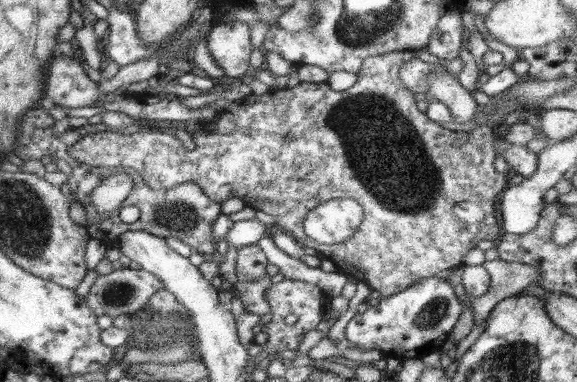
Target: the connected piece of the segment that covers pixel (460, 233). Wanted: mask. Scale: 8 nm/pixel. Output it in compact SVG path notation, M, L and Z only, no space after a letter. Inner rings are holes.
M418 50L393 51L390 53L371 55L370 57L367 57L366 59L364 59L364 63L362 64L362 68L360 68L360 72L358 72L356 84L351 89L346 89L346 91L333 91L328 86L327 82L322 84L300 82L300 84L296 85L296 87L294 87L293 89L275 89L269 91L264 95L254 95L252 93L249 93L248 95L246 95L246 97L242 97L239 100L231 101L230 104L228 104L228 106L224 107L223 109L218 109L218 112L216 112L216 116L214 116L214 118L212 118L210 122L202 122L198 124L193 135L192 143L194 143L194 145L192 146L183 146L183 143L175 138L174 133L168 130L141 128L140 130L138 130L138 132L133 134L120 134L118 132L118 129L110 129L108 131L88 133L88 135L84 135L84 137L78 139L78 141L74 142L73 145L70 146L68 152L70 152L70 157L74 158L79 163L88 165L88 167L90 167L91 169L101 169L103 167L118 167L119 165L124 168L133 167L134 169L136 169L136 171L138 171L138 173L141 174L144 183L154 190L160 190L160 188L170 188L172 186L177 186L178 184L183 184L184 182L192 181L197 186L200 186L200 188L202 188L202 192L204 192L204 194L206 194L206 196L208 196L208 198L210 198L210 200L214 202L223 202L226 201L226 199L238 197L238 199L242 199L242 201L244 201L246 206L250 206L254 210L256 209L264 211L264 213L272 215L272 217L276 219L276 222L274 224L276 227L284 229L284 231L288 231L288 233L292 234L292 237L294 237L294 239L296 239L296 241L298 241L303 247L312 247L312 249L316 249L319 253L324 254L324 257L326 257L326 259L330 259L334 263L335 267L342 273L346 274L347 276L352 275L352 277L355 278L358 282L362 281L368 284L374 294L376 294L380 298L389 297L390 295L395 295L400 291L404 291L404 289L411 287L412 284L418 284L422 279L432 277L434 276L434 274L436 276L438 271L446 271L446 269L452 270L453 268L460 267L464 263L464 256L466 255L466 253L468 253L470 249L478 247L478 242L480 240L494 240L498 236L500 236L500 234L502 233L502 231L500 231L501 222L499 219L496 219L496 215L494 214L496 213L496 199L498 199L498 195L500 195L500 193L502 193L502 191L504 191L508 186L506 173L499 173L494 168L494 159L496 159L496 151L494 151L494 140L496 140L496 137L492 133L492 127L488 127L488 125L478 124L474 127L474 129L472 129L471 132L456 132L440 126L439 123L432 121L430 118L428 118L428 116L426 116L424 112L418 109L418 107L416 106L415 94L412 93L412 91L409 91L399 78L400 66L402 66L404 62L410 60L410 58L416 57L417 52ZM331 199L354 199L354 201L358 201L358 203L362 205L362 209L364 209L364 213L366 213L366 216L364 216L364 220L362 220L360 226L356 228L356 232L354 232L352 238L339 244L326 245L323 243L318 243L317 241L314 241L312 237L308 237L308 235L306 235L306 231L304 231L304 220L306 220L306 216L308 215L308 212L310 212L310 210L314 209L314 207L320 205L321 203L324 203L325 201Z

